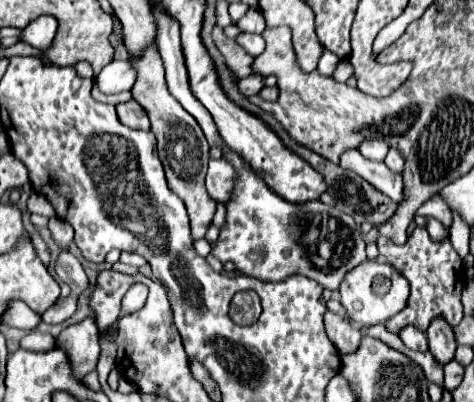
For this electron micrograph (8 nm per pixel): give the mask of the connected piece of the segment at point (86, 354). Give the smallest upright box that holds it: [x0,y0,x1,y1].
[56,316,100,378]

